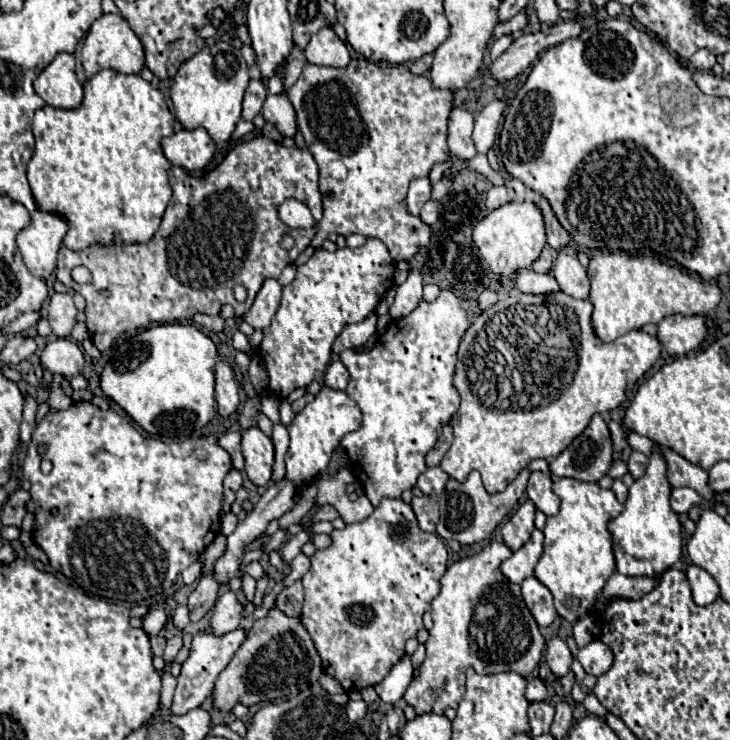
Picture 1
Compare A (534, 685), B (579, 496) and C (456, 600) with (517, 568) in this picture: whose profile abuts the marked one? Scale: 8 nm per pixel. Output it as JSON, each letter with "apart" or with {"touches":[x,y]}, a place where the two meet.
{"A":"apart","B":{"touches":[541,552]},"C":{"touches":[503,574]}}

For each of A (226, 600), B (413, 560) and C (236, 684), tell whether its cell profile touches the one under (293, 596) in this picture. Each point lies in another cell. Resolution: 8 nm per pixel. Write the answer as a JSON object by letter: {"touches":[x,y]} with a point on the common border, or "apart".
{"A":"apart","B":{"touches":[303,598]},"C":{"touches":[285,613]}}

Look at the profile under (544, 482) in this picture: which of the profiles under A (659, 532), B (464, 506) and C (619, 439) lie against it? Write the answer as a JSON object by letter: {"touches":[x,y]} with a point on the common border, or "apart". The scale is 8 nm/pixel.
{"A":"apart","B":{"touches":[527,483]},"C":"apart"}

